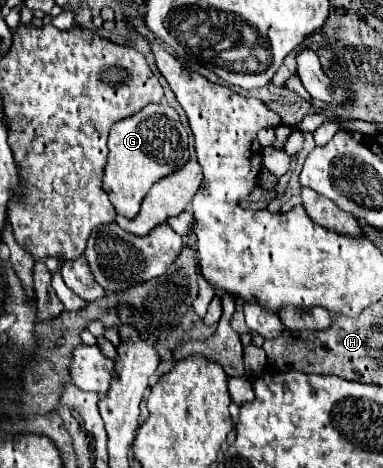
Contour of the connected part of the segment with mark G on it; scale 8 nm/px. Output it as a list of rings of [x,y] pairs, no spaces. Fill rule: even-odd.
[[[147,104],[137,114],[119,120],[109,132],[109,156],[103,174],[103,190],[107,192],[117,214],[135,218],[151,184],[171,174],[189,160],[187,132],[169,104]],[[155,146],[155,150],[153,150]],[[155,152],[155,158],[153,158]]]

